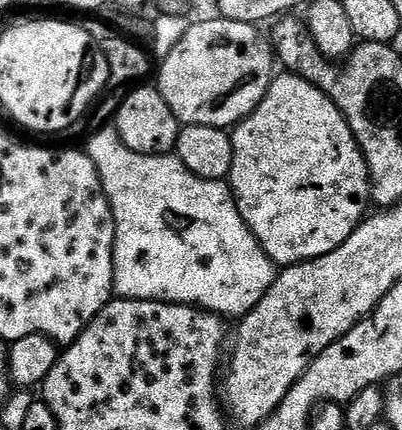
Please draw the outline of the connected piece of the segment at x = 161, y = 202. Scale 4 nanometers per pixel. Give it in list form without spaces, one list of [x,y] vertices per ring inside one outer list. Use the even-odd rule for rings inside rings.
[[[166,155],[161,161],[170,172],[170,185],[162,181],[152,186],[150,193],[146,193],[144,186],[138,185],[134,189],[134,197],[126,197],[115,174],[106,172],[108,191],[118,209],[120,225],[116,257],[116,299],[173,301],[235,319],[252,312],[260,299],[264,299],[266,292],[274,286],[276,261],[262,249],[258,237],[246,225],[231,186],[225,180],[210,181],[207,177],[198,177],[177,156]],[[169,205],[170,217],[146,217],[149,209],[166,209]]]

